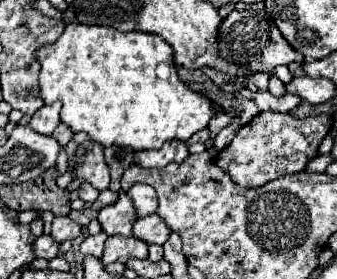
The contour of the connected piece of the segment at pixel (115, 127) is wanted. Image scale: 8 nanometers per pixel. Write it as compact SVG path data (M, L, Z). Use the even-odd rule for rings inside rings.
M67 24L65 32L57 38L57 42L43 46L37 58L41 64L39 88L45 104L61 100L63 102L61 122L71 126L71 130L75 132L87 132L101 146L127 146L133 148L135 152L159 150L167 140L173 138L183 142L189 140L197 130L205 128L217 112L203 94L193 92L187 84L179 80L177 82L159 80L155 76L156 68L156 74L161 79L179 78L171 46L155 34L117 32L115 28L105 28L105 26Z

